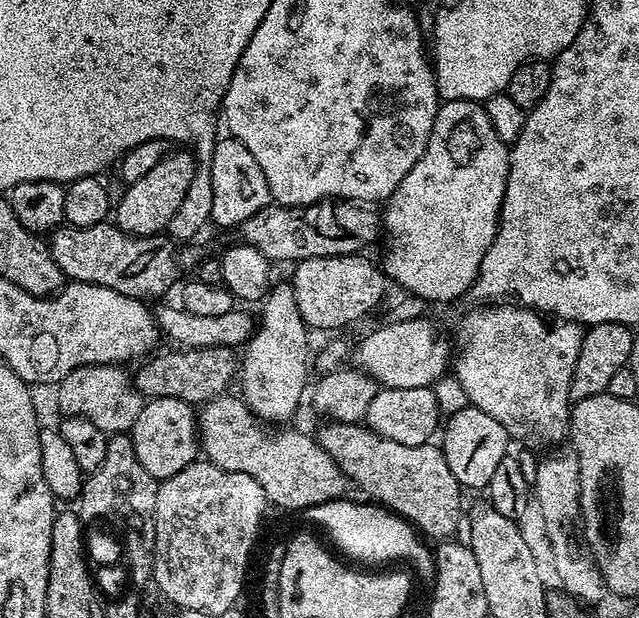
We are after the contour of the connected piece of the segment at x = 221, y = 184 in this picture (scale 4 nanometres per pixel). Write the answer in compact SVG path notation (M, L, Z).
M231 138L217 139L212 148L212 165L210 166L214 206L212 207L213 225L220 228L239 229L246 218L254 218L258 210L269 207L273 203L270 186L266 186L266 174L262 174L262 166L258 166L258 158L242 146L242 142Z

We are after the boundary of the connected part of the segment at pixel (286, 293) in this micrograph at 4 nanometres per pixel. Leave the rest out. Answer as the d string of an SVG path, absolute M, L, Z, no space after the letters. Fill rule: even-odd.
M273 283L272 287L268 289L267 296L262 301L260 310L255 331L242 348L242 359L238 364L238 384L240 380L238 392L244 403L248 405L248 409L259 420L265 422L288 422L291 421L288 419L295 414L296 407L300 404L300 399L303 396L305 399L306 389L309 387L308 364L310 368L310 352L308 356L308 335L310 335L310 329L305 324L302 314L298 310L298 302L294 298L294 290L291 283Z

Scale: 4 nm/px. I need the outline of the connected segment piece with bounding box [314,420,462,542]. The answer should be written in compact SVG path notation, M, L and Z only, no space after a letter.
M328 420L320 429L314 432L316 440L332 458L345 477L352 480L365 492L365 497L371 498L377 505L383 506L387 511L396 513L407 523L411 524L417 533L425 532L433 536L433 541L443 542L455 537L456 527L460 524L460 483L450 474L450 466L446 466L443 447L429 442L422 446L402 446L402 442L390 442L390 438L382 438L373 428L363 423L347 424L337 420Z

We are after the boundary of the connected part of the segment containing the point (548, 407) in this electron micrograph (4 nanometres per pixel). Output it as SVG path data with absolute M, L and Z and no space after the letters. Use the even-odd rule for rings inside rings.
M488 302L472 307L476 308L470 309L456 328L456 344L454 340L454 375L462 390L466 390L469 405L498 418L509 437L521 440L521 445L529 449L559 445L570 432L570 378L574 362L578 362L578 350L582 350L585 329L573 320L549 322L536 309L515 302Z

